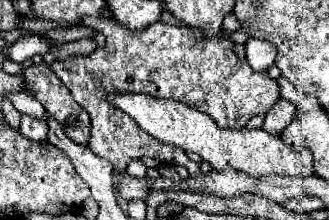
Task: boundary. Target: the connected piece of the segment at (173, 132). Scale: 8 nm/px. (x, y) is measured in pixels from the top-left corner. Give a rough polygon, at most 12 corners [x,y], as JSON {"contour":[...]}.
{"contour":[[107,94],[153,138],[215,170],[313,176],[311,150],[225,130],[171,98]]}

